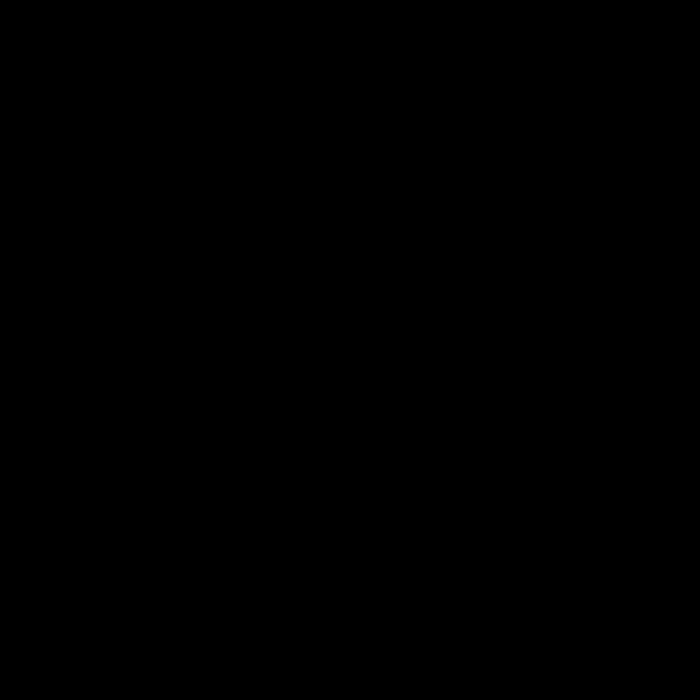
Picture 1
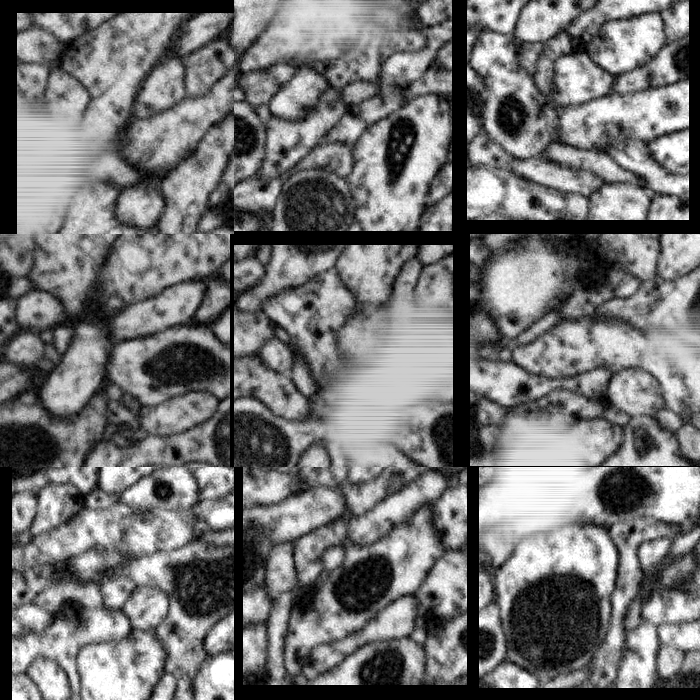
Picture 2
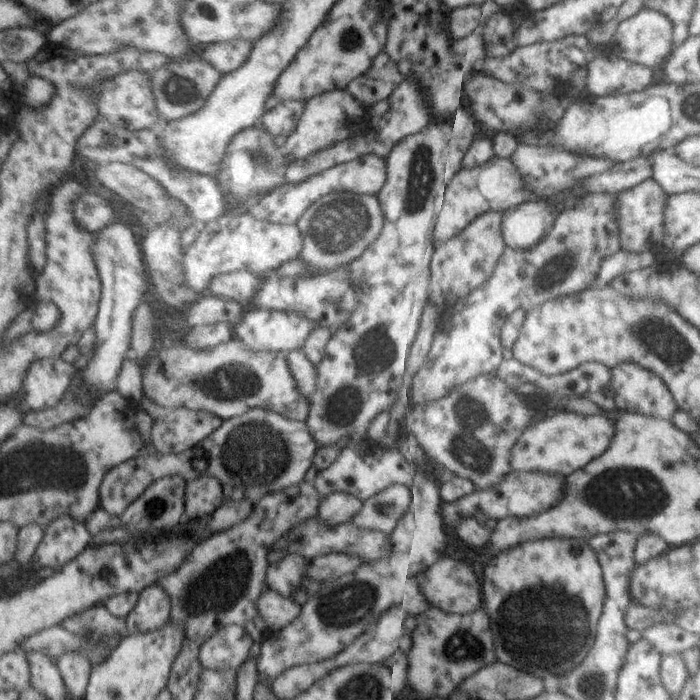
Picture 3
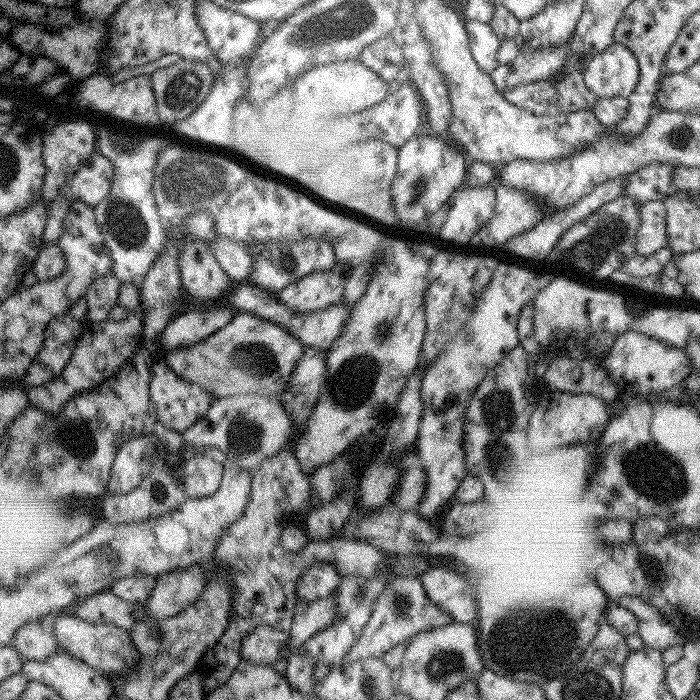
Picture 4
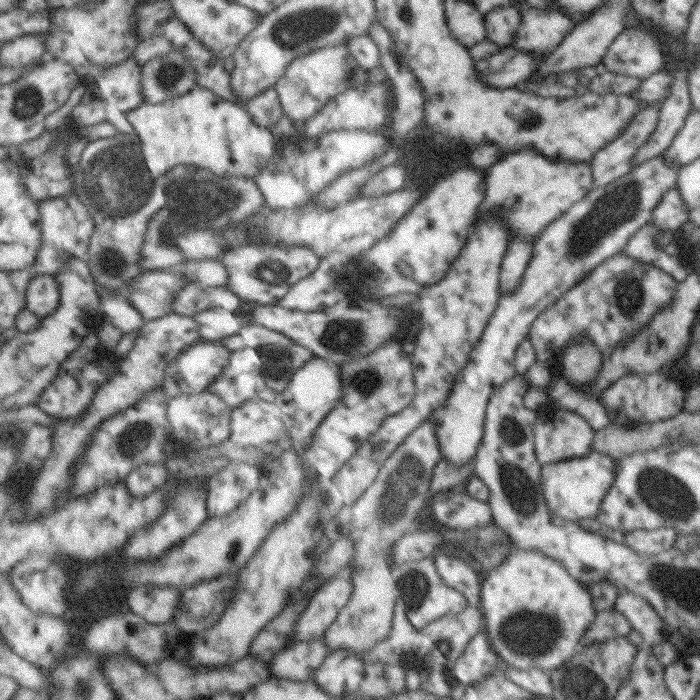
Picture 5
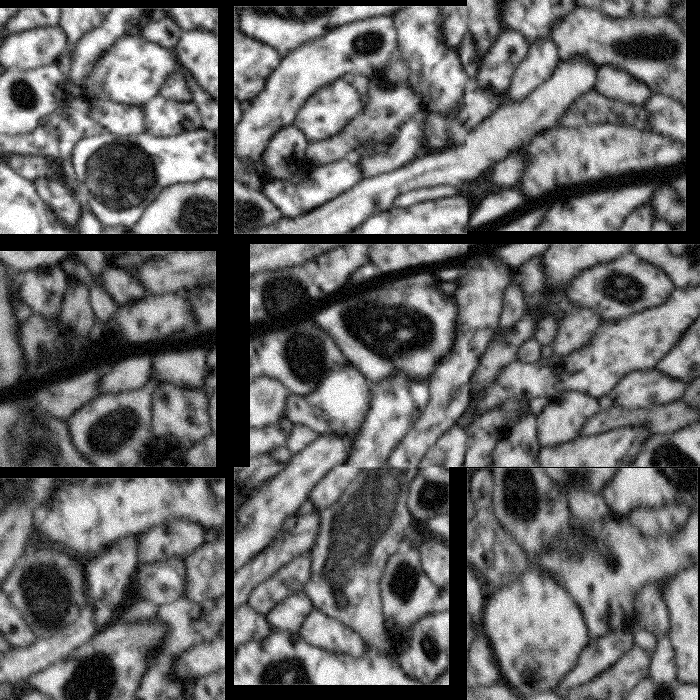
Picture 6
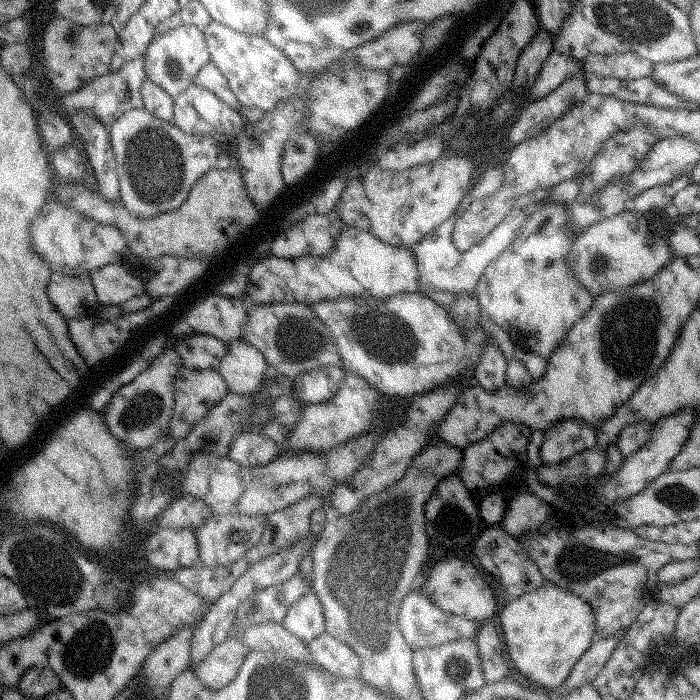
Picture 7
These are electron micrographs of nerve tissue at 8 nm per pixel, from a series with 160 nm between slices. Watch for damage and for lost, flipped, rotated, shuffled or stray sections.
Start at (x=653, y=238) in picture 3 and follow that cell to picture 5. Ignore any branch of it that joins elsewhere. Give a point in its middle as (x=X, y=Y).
(x=671, y=214)

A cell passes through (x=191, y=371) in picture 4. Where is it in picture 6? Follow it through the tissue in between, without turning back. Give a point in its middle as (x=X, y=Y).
(x=294, y=347)

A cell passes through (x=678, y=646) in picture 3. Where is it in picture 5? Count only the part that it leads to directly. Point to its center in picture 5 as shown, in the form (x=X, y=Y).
(x=644, y=619)

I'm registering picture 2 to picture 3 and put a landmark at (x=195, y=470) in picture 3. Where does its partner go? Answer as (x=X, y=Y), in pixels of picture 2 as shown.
(x=194, y=457)

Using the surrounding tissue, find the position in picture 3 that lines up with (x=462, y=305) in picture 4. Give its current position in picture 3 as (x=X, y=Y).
(x=462, y=316)

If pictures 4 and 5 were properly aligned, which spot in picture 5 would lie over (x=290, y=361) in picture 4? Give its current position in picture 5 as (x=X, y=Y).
(x=291, y=360)

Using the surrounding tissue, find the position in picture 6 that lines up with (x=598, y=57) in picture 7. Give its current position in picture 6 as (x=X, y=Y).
(x=603, y=85)

